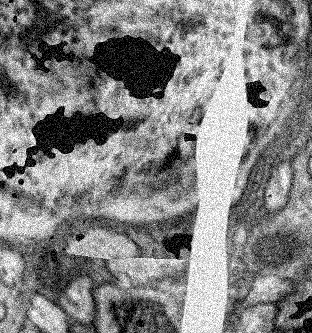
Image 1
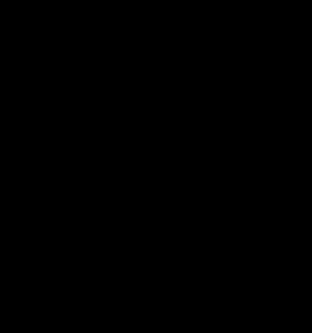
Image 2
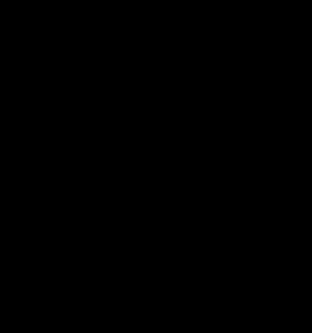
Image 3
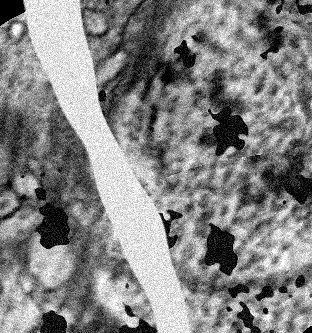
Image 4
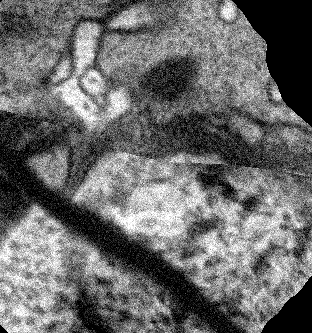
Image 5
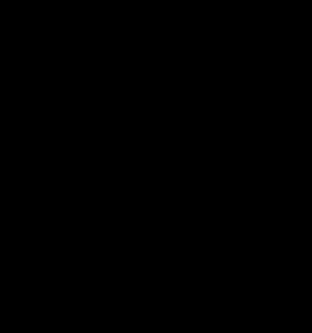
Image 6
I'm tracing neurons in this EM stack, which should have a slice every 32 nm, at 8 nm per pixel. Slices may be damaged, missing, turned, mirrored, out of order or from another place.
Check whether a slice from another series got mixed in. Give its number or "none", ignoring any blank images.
none

